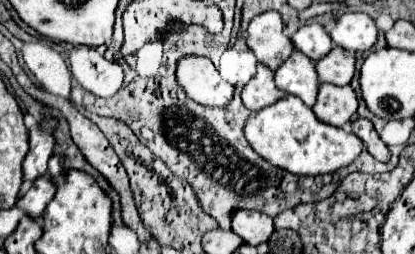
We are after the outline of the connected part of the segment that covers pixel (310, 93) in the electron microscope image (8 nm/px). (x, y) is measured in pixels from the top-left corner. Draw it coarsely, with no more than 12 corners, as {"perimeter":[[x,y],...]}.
{"perimeter":[[294,51],[276,71],[278,89],[316,103],[316,65]]}

